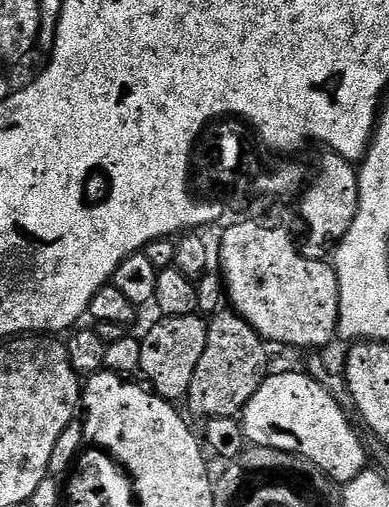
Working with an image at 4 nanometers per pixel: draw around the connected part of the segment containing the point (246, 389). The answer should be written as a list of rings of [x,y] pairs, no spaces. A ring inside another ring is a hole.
[[[234,311],[216,312],[207,323],[205,350],[189,385],[189,410],[200,418],[239,417],[269,373],[266,349],[265,341]]]

